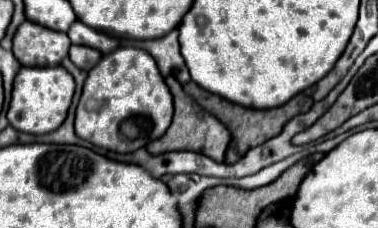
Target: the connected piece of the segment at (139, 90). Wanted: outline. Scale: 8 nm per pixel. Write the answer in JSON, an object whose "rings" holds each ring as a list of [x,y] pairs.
{"rings":[[[118,47],[90,69],[76,109],[76,135],[114,153],[132,153],[164,135],[172,121],[172,95],[156,61],[142,49]]]}

